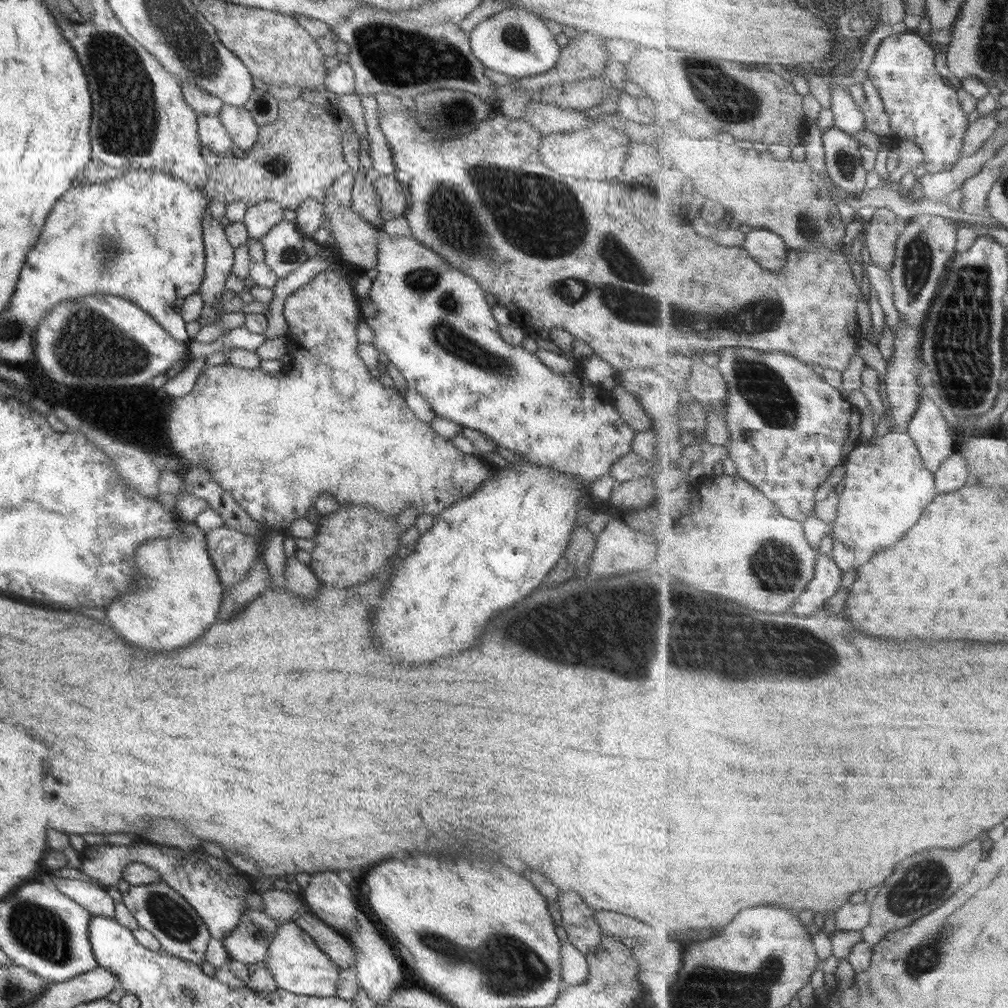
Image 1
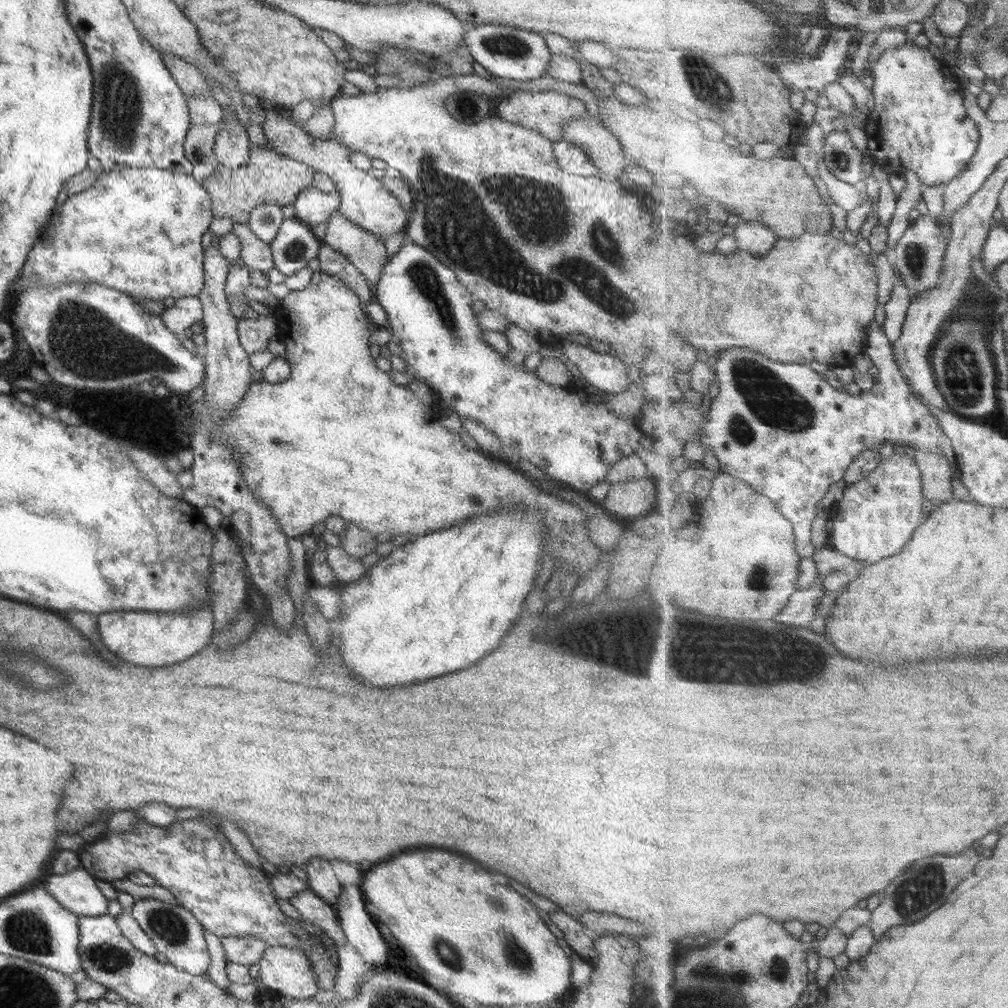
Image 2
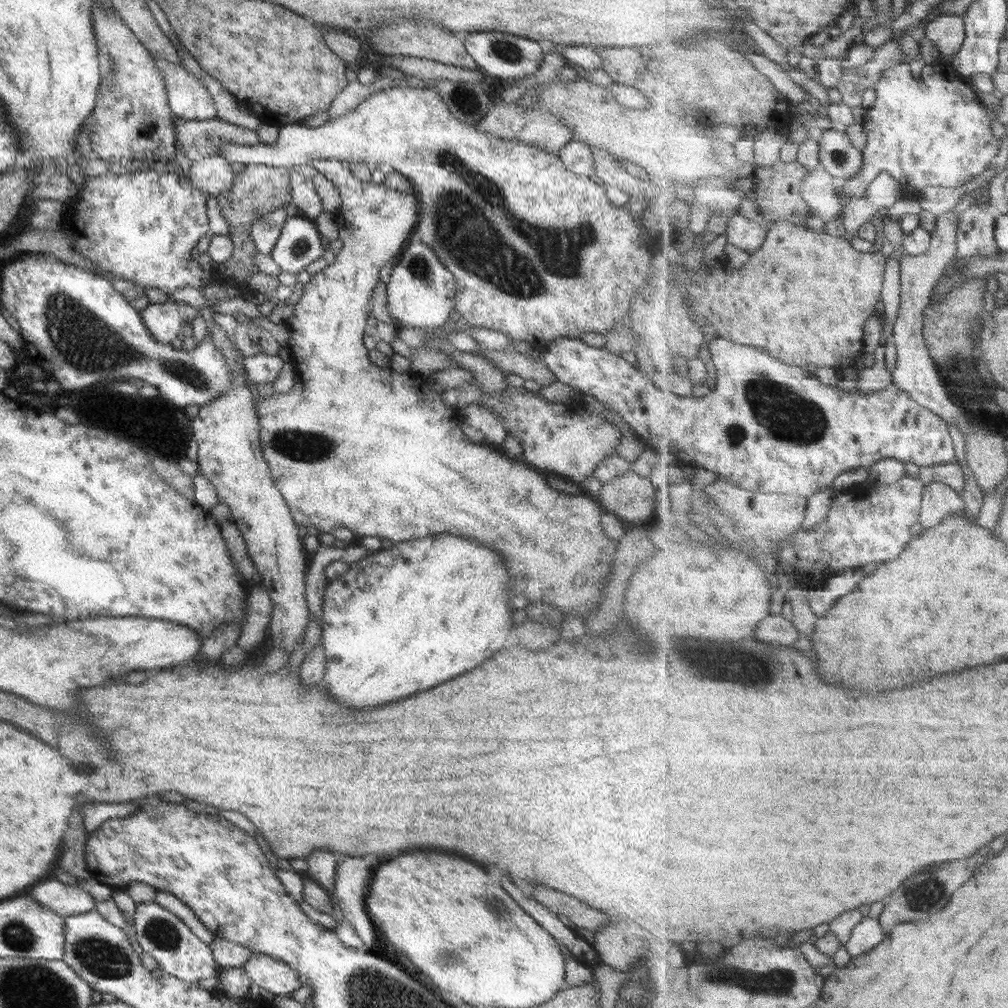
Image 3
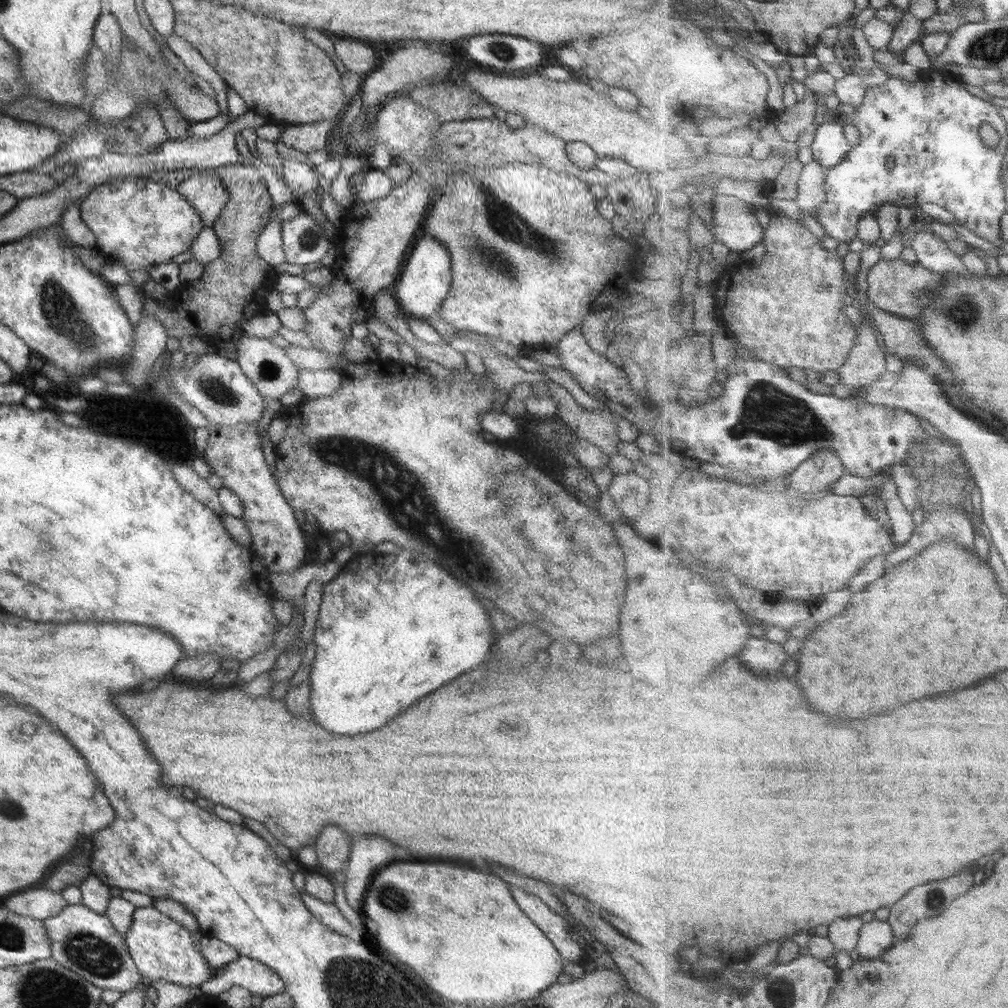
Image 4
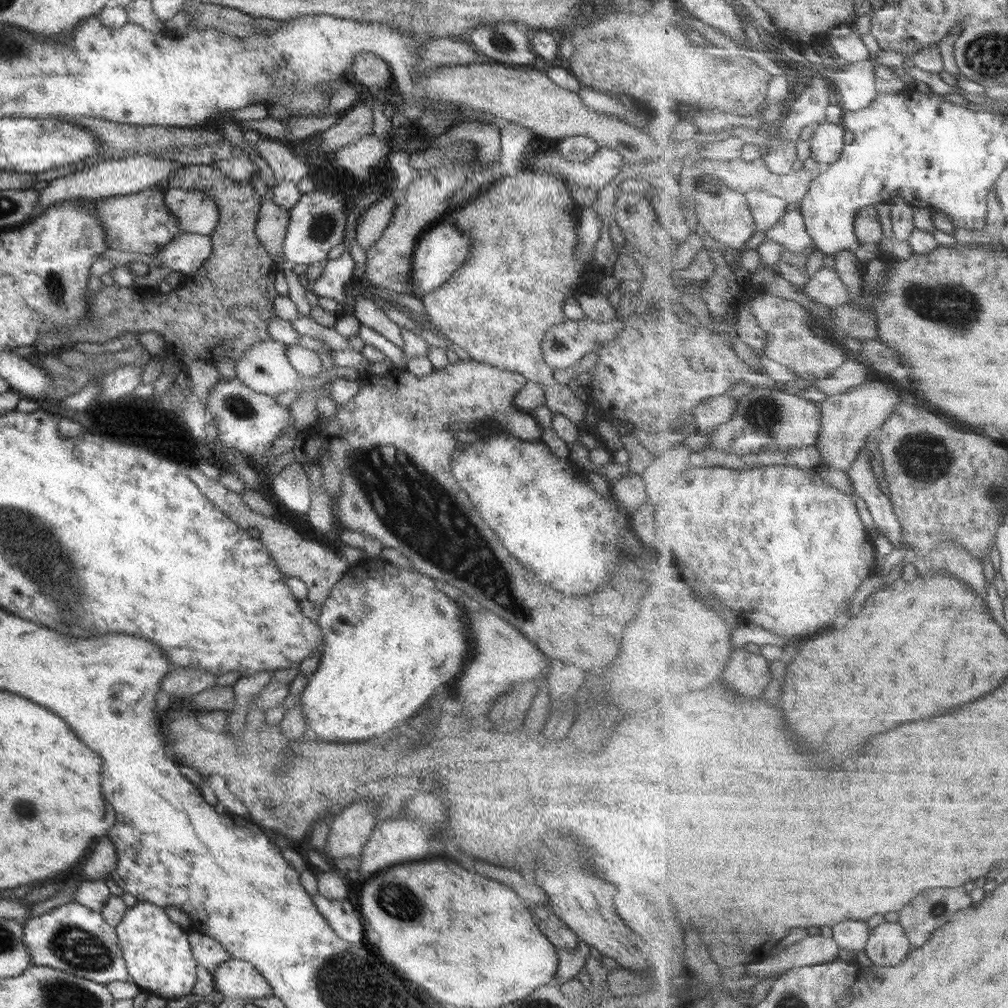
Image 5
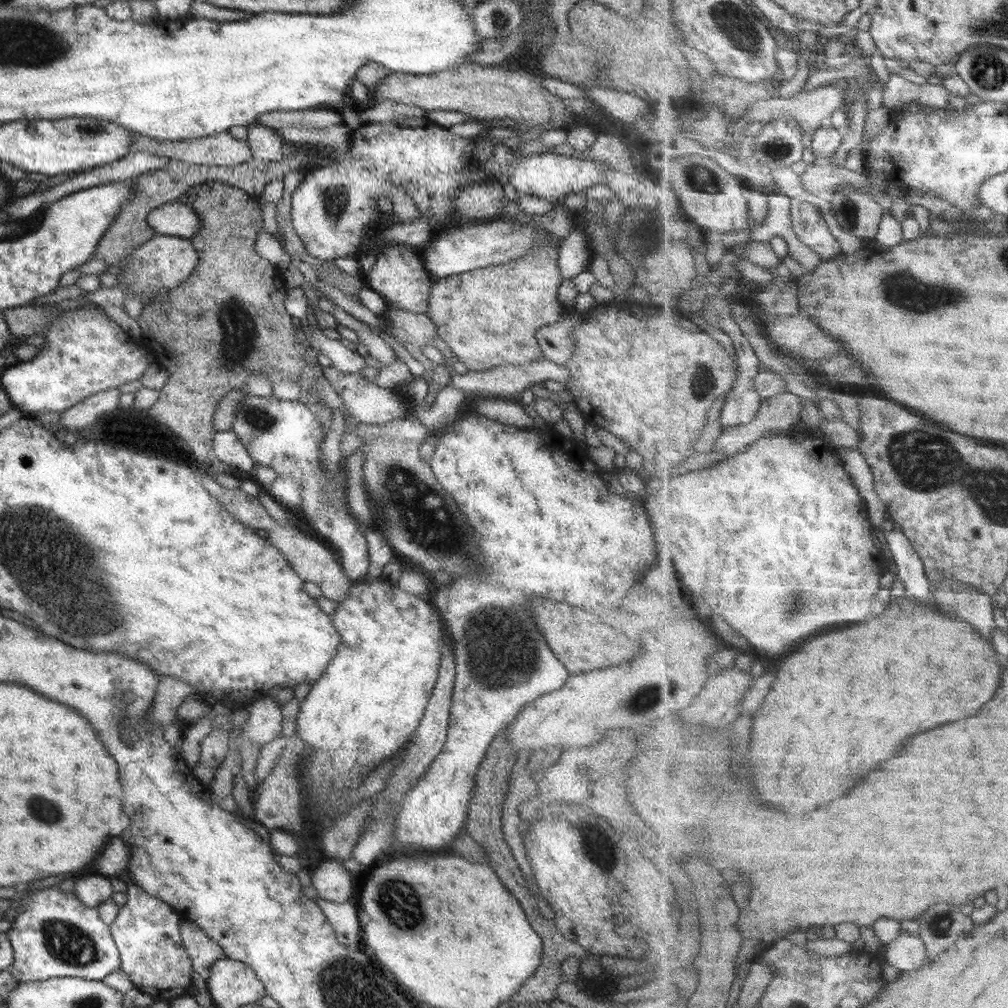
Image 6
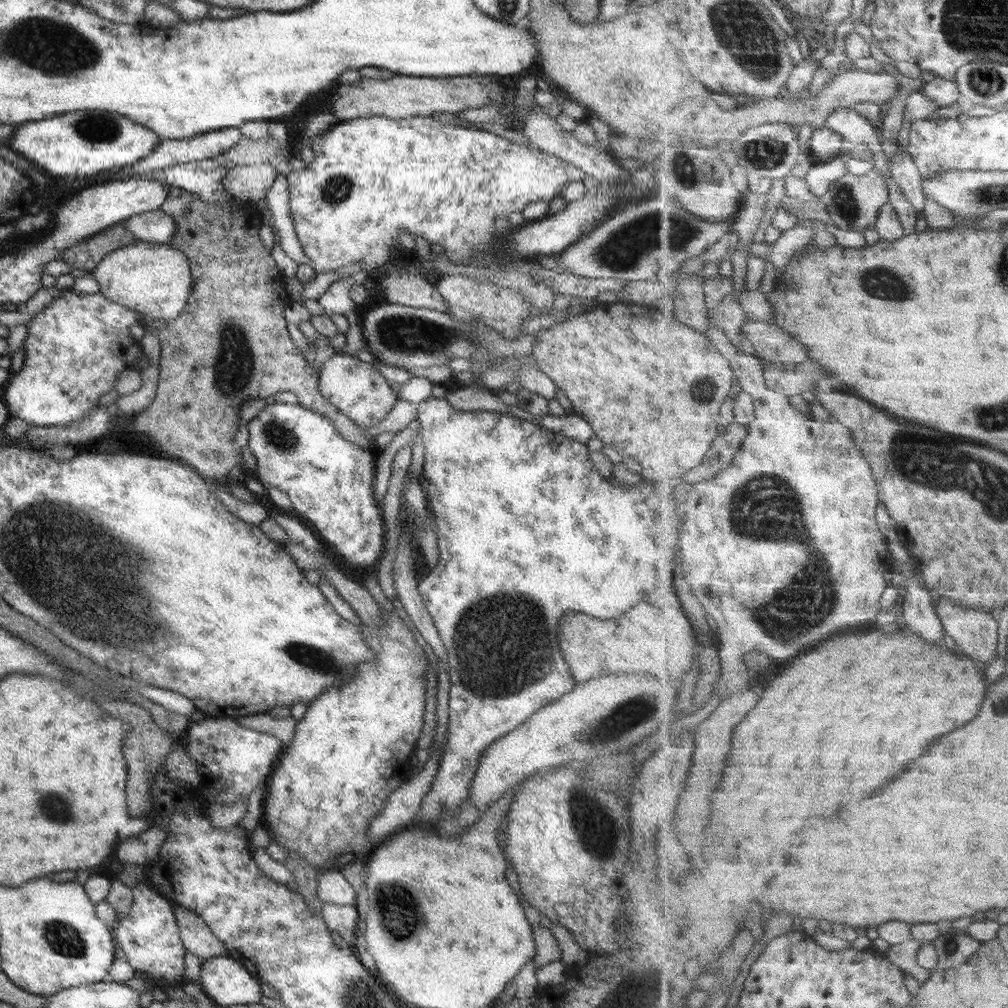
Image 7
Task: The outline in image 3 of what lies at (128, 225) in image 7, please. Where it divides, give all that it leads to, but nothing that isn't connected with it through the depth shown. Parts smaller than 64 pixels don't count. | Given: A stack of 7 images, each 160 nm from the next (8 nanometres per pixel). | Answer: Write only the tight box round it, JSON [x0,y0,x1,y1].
[187,153,233,197]

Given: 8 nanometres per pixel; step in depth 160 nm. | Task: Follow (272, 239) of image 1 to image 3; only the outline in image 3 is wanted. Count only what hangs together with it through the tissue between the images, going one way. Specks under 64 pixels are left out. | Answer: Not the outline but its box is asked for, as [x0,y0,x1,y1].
[270,216,325,275]

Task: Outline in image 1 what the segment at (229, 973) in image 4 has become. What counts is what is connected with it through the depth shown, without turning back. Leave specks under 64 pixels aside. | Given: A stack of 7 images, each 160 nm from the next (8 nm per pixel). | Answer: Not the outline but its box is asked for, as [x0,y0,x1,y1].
[264,921,341,997]

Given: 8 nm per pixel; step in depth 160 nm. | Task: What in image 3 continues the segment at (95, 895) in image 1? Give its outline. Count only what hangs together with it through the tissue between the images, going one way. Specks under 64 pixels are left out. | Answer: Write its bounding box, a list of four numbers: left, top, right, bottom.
[29,880,95,917]

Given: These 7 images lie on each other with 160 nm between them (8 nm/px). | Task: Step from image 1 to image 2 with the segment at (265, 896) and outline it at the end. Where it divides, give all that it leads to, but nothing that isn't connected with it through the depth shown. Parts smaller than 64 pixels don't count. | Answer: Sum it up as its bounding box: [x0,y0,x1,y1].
[288,888,345,945]

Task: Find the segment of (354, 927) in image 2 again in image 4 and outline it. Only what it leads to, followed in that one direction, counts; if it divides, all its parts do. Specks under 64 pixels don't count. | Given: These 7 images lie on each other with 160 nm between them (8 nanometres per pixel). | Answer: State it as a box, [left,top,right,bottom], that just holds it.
[341,836,395,912]

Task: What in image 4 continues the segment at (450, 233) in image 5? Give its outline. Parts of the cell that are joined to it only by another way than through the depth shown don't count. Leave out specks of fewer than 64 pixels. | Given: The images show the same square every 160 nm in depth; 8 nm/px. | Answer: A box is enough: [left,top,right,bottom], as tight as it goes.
[393,233,451,320]

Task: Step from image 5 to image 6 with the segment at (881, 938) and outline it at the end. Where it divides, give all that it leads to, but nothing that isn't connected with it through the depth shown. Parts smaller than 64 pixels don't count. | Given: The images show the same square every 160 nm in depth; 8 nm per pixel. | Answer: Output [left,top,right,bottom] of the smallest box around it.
[885,929,930,971]

